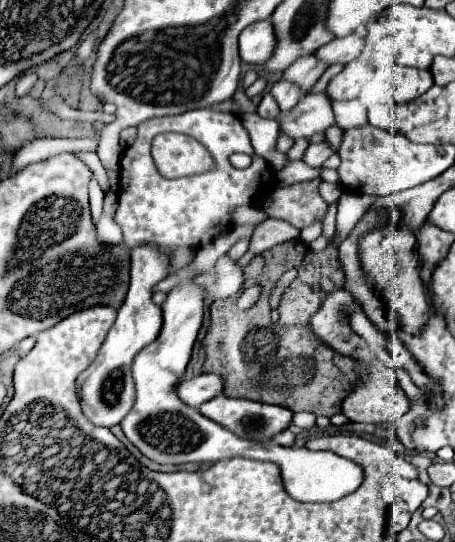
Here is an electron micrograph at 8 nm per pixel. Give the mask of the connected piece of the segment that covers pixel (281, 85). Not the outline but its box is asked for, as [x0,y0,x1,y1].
[271,79,301,113]

